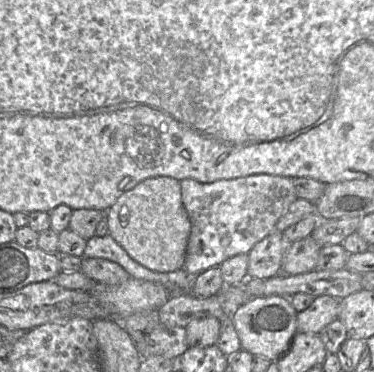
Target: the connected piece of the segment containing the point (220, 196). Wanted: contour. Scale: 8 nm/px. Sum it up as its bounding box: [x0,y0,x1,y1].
[180,174,298,275]

